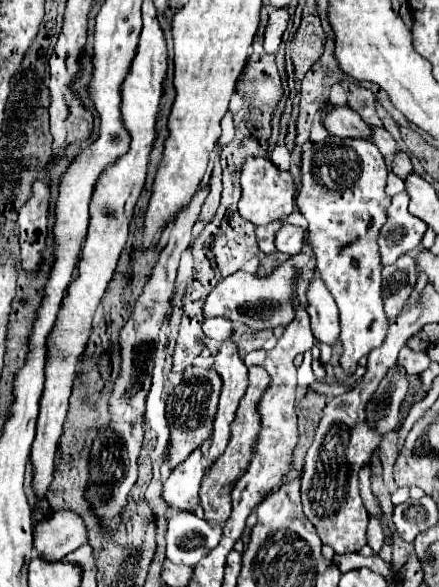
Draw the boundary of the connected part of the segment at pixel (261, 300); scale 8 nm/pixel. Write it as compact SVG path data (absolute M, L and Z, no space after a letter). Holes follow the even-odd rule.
M298 253L294 257L290 257L286 263L282 263L272 275L268 277L258 277L254 273L248 273L248 271L236 271L232 273L230 277L222 279L212 291L210 295L206 297L206 303L204 303L204 319L210 319L210 317L226 317L230 319L232 323L246 323L250 325L252 329L264 329L264 327L278 327L278 325L288 325L294 317L294 309L292 309L292 279L296 279L296 289L298 289L298 297L300 297L300 303L302 307L306 307L306 297L304 297L304 291L310 283L310 277L312 275L312 269L308 267L308 255L304 253ZM244 307L268 307L268 315L248 315L244 313Z

